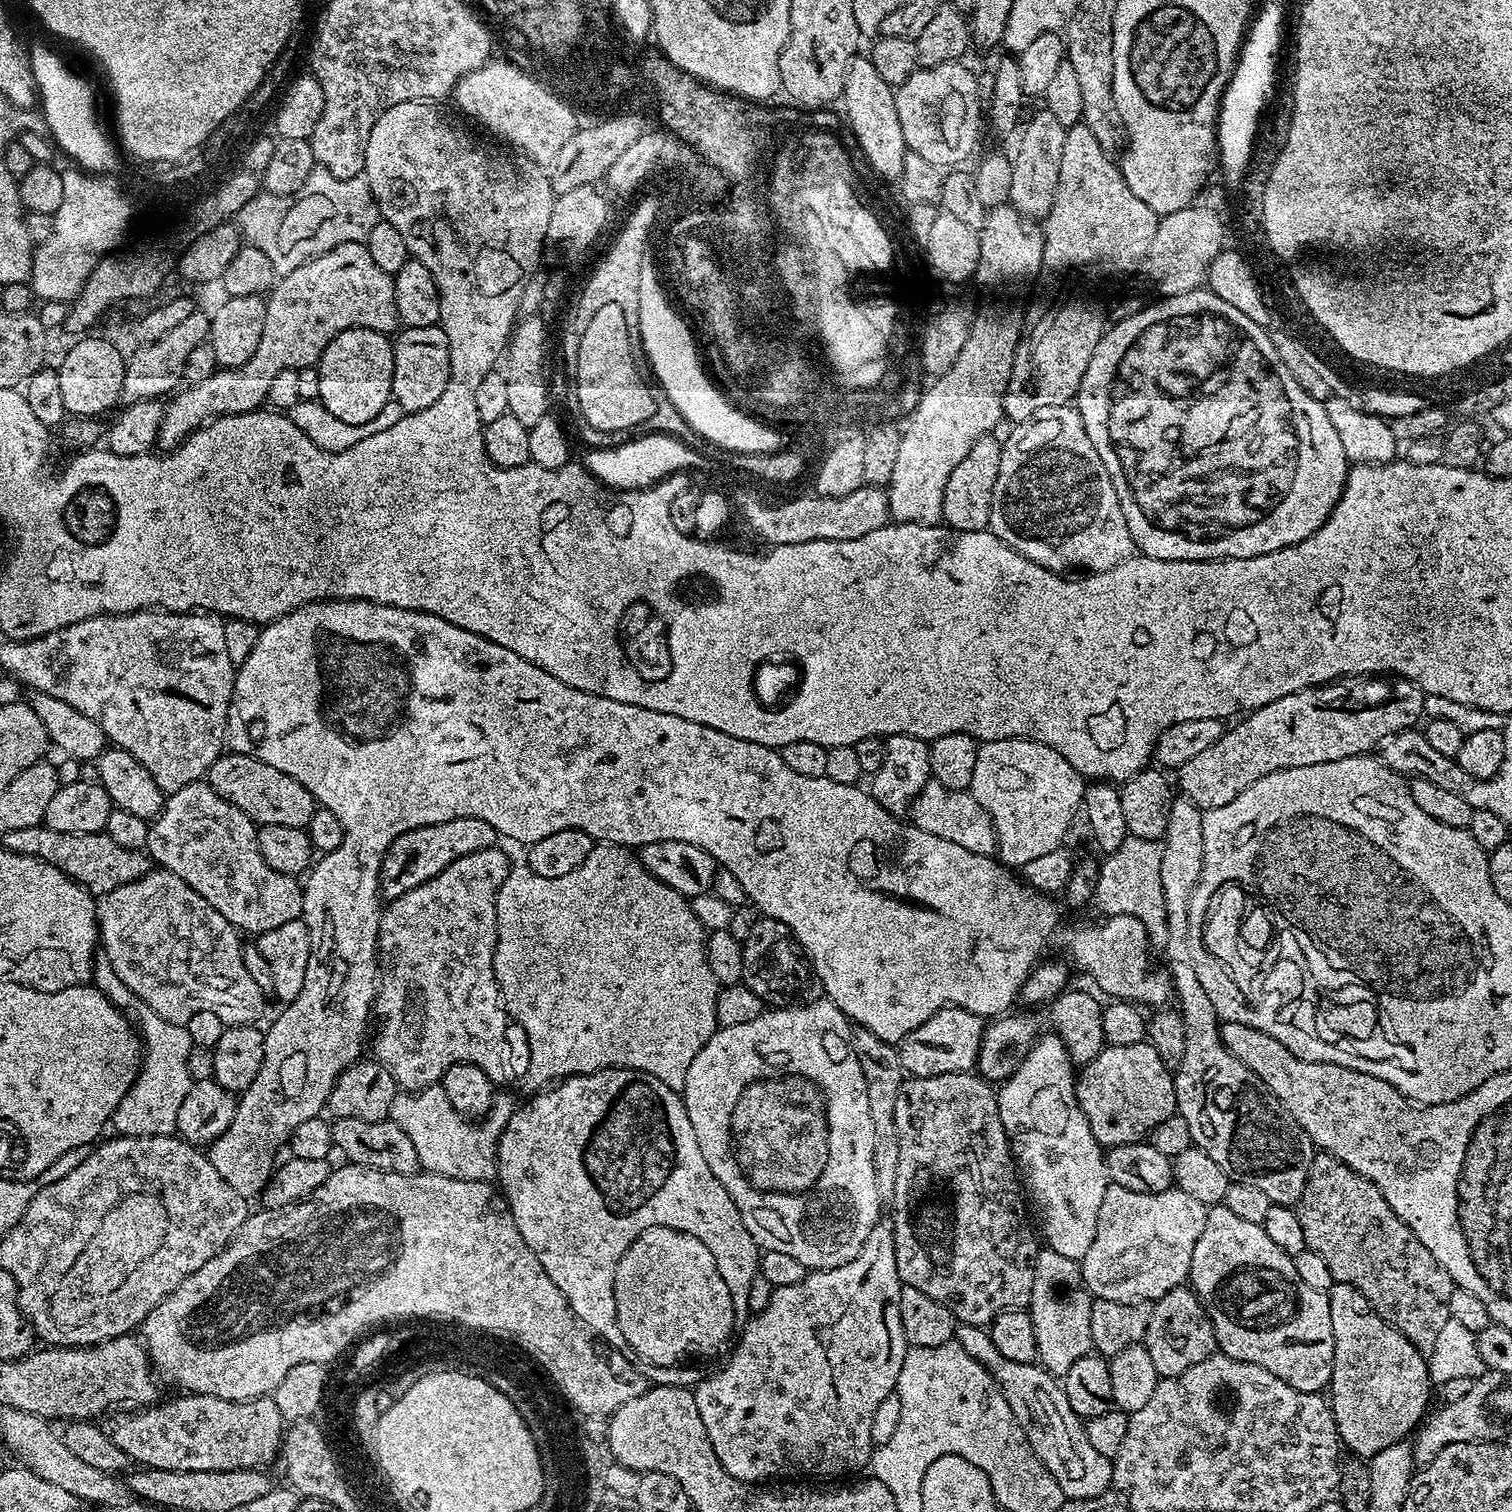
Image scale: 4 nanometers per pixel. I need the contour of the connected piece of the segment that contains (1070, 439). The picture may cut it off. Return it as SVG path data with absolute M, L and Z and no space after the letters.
M1071 403L1062 406L1045 406L1043 410L1034 410L1030 418L1019 421L1016 428L1008 437L1002 440L1002 466L998 466L998 482L994 482L994 498L990 506L990 522L988 528L1006 546L1010 546L1018 554L1030 558L1043 568L1049 568L1051 572L1067 573L1067 568L1081 568L1084 574L1105 572L1122 562L1126 562L1137 551L1135 542L1132 541L1130 526L1126 526L1126 514L1122 514L1122 506L1118 502L1118 490L1114 490L1114 482L1110 482L1110 474L1106 474L1106 466L1102 466L1102 458L1098 458L1098 450L1094 450L1094 442L1090 442L1090 434L1086 434L1086 426L1082 422L1080 413Z

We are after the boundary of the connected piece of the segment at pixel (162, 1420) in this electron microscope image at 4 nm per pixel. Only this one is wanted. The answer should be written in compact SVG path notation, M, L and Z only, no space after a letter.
M176 1394L173 1400L161 1399L151 1406L141 1407L140 1412L124 1412L121 1416L116 1416L112 1420L112 1425L107 1425L106 1431L112 1437L114 1446L122 1450L129 1458L129 1461L146 1468L161 1468L168 1471L196 1471L196 1470L214 1470L214 1471L234 1471L236 1469L259 1469L261 1466L268 1466L272 1459L277 1459L278 1453L282 1448L282 1437L286 1431L285 1421L282 1419L275 1399L257 1398L255 1400L223 1400L217 1396L197 1396L195 1394Z

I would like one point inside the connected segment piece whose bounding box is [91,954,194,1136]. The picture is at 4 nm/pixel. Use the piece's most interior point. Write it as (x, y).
(150, 1108)

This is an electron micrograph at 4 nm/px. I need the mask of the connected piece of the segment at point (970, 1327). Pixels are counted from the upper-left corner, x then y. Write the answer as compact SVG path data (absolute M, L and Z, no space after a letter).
M957 1323L955 1343L960 1345L974 1362L978 1362L992 1376L992 1380L1002 1390L1018 1426L1026 1434L1026 1442L1030 1442L1030 1450L1050 1470L1054 1482L1063 1490L1065 1497L1070 1500L1097 1496L1105 1492L1112 1484L1113 1461L1101 1458L1090 1446L1088 1433L1081 1417L1069 1415L1066 1417L1066 1401L1057 1377L1039 1363L1012 1362L999 1353L991 1340L987 1327L979 1324Z

